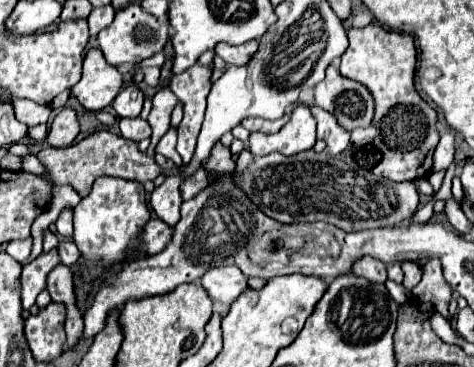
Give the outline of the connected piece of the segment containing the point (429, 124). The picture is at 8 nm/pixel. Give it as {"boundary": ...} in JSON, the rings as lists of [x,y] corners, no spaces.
{"boundary":[[[370,23],[366,27],[350,27],[348,39],[350,47],[342,55],[340,73],[348,79],[364,83],[372,91],[376,101],[372,123],[378,131],[382,131],[382,139],[374,141],[382,153],[382,161],[372,169],[372,173],[392,181],[424,177],[424,157],[436,149],[440,131],[436,109],[430,107],[414,87],[416,47],[412,35],[386,31],[378,23]]]}

